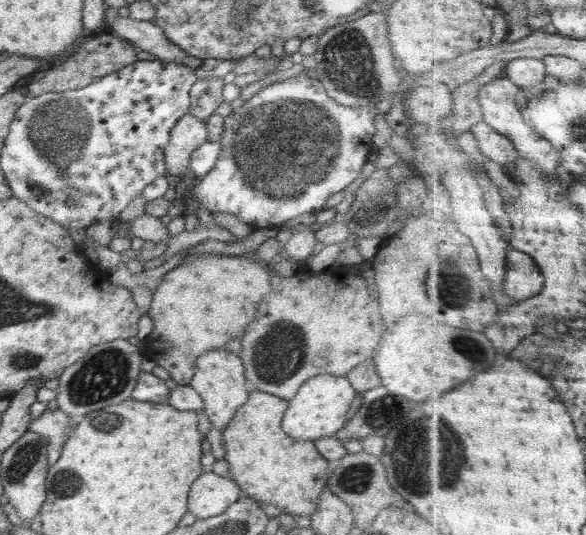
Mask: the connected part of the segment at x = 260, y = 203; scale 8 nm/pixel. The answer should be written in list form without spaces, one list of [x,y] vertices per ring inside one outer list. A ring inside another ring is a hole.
[[[306,71],[266,86],[224,118],[219,159],[213,170],[192,188],[186,206],[193,211],[202,206],[210,214],[233,214],[254,230],[279,229],[291,218],[323,212],[330,196],[343,193],[344,188],[360,176],[368,154],[376,150],[371,139],[377,131],[374,118],[379,111],[371,103],[352,107],[340,105],[325,92],[319,80],[307,77]]]

